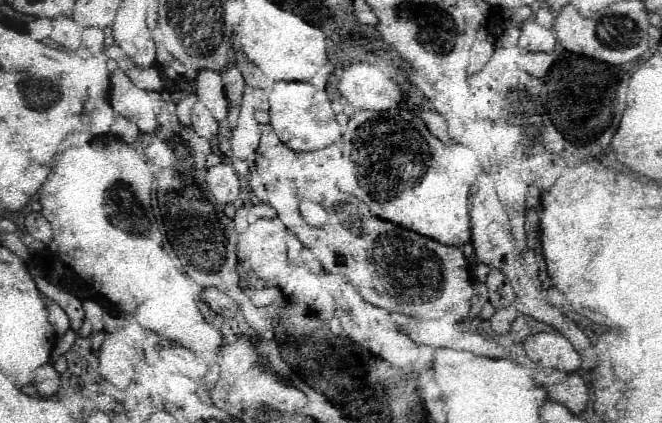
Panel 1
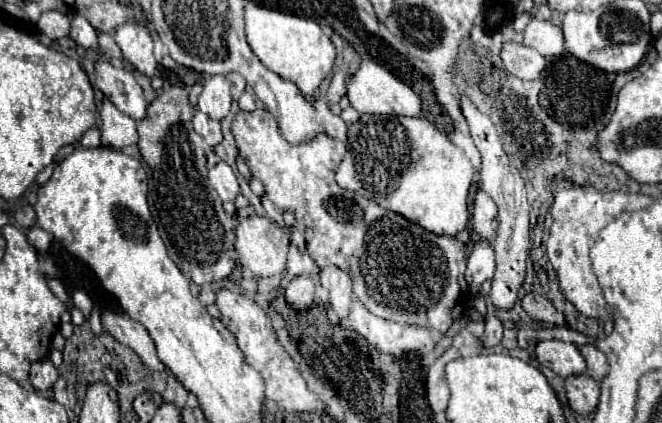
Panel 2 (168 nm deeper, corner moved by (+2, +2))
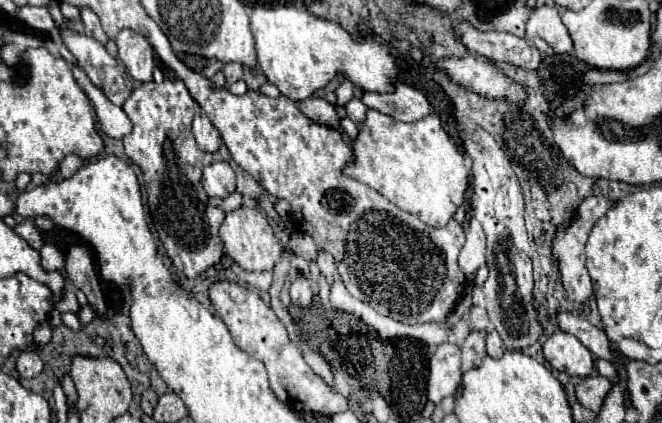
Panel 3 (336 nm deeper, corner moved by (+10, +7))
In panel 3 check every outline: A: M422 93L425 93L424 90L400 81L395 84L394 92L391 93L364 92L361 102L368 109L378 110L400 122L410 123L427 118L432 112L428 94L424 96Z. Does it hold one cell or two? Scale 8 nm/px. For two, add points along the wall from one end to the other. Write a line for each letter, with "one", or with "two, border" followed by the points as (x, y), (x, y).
A: one

